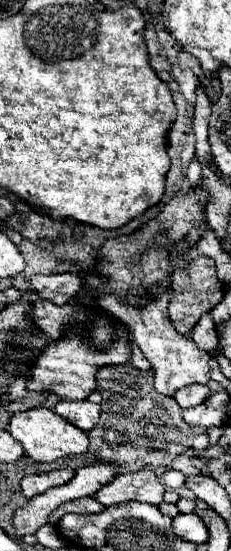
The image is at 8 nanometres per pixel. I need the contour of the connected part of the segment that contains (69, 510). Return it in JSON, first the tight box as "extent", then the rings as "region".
{"extent":[50,496,104,524],"region":[[[84,496],[84,498],[78,498],[78,500],[70,500],[66,504],[62,504],[60,508],[56,508],[52,514],[50,514],[50,524],[56,524],[64,514],[98,514],[102,512],[104,506],[98,504],[98,500],[94,496]]]}

